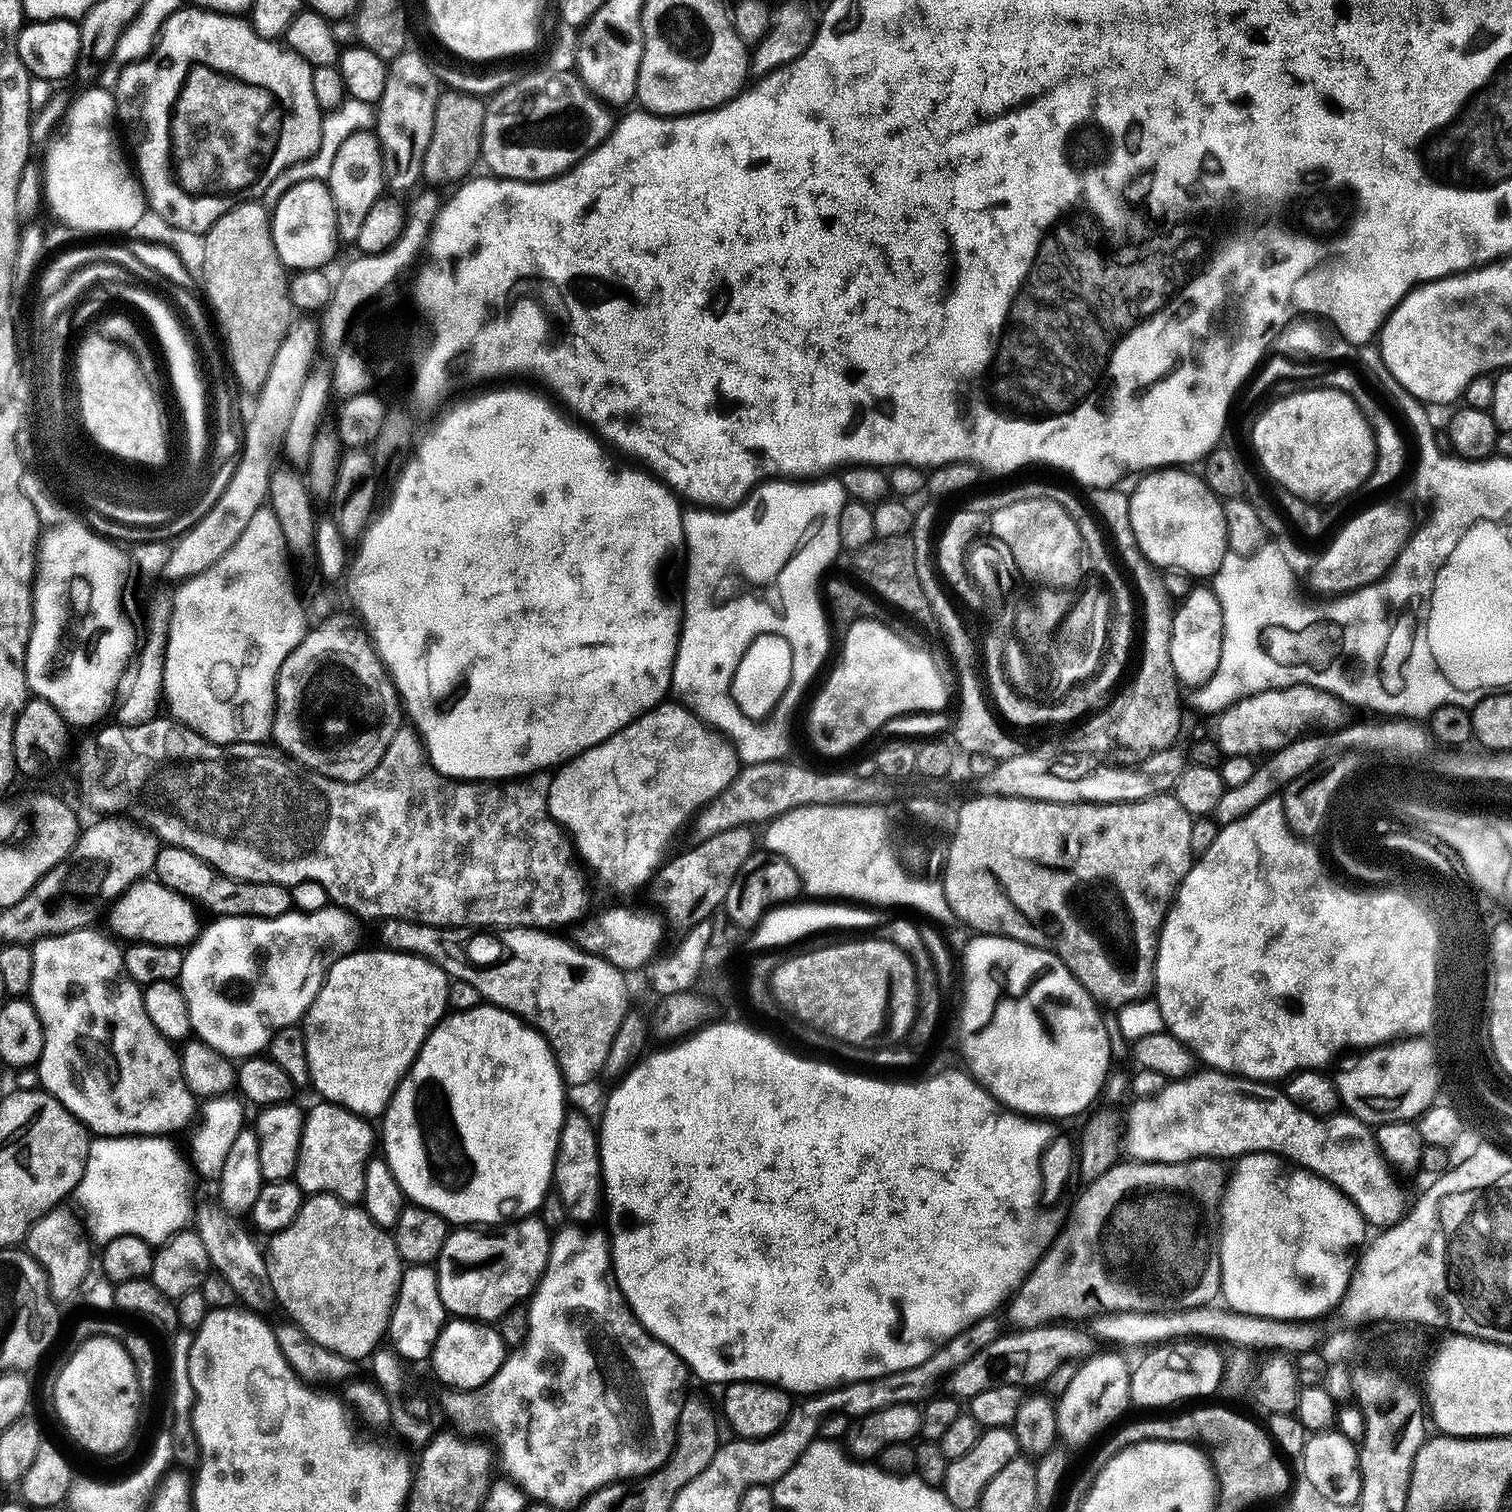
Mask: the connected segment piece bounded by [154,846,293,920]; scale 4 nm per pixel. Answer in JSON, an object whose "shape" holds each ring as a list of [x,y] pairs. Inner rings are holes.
{"shape":[[[171,846],[161,847],[156,856],[154,869],[155,879],[168,888],[187,896],[201,909],[209,908],[221,916],[261,916],[267,920],[278,918],[282,914],[293,911],[292,893],[285,885],[271,884],[270,882],[250,882],[249,880],[232,880],[223,876],[190,850],[174,848]]]}

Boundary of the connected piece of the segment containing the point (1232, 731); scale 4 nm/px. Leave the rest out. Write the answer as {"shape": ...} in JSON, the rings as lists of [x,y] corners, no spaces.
{"shape":[[[1295,684],[1285,688],[1271,688],[1265,692],[1259,692],[1253,696],[1242,698],[1236,704],[1232,704],[1225,712],[1219,713],[1214,739],[1219,751],[1224,756],[1251,756],[1259,757],[1261,754],[1276,752],[1286,747],[1290,742],[1299,740],[1305,734],[1331,734],[1347,725],[1350,717],[1349,705],[1340,700],[1334,694],[1326,690],[1318,690],[1314,686]]]}

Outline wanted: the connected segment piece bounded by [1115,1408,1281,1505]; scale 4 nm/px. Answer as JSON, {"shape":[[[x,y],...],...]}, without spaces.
{"shape":[[[1192,1408],[1173,1420],[1123,1424],[1115,1429],[1117,1449],[1137,1444],[1139,1440],[1157,1438],[1171,1438],[1182,1444],[1194,1444],[1207,1449],[1212,1471],[1216,1473],[1216,1483],[1223,1488],[1224,1496],[1228,1496],[1228,1504],[1248,1504],[1248,1500],[1256,1500],[1263,1505],[1281,1499],[1276,1494],[1276,1459],[1281,1453],[1274,1447],[1267,1431],[1240,1412],[1231,1412],[1228,1408]]]}

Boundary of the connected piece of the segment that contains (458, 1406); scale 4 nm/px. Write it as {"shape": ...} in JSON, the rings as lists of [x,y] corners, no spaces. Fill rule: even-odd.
{"shape":[[[564,1226],[559,1229],[551,1237],[552,1249],[548,1255],[548,1265],[546,1270],[542,1274],[540,1283],[536,1286],[536,1291],[532,1293],[530,1299],[527,1301],[528,1307],[528,1333],[524,1336],[524,1340],[517,1347],[513,1347],[511,1351],[505,1355],[504,1364],[498,1371],[494,1374],[494,1378],[490,1378],[490,1382],[486,1382],[481,1388],[473,1388],[471,1390],[452,1390],[447,1394],[448,1401],[445,1402],[443,1411],[446,1413],[448,1411],[448,1416],[457,1424],[455,1427],[459,1429],[461,1433],[468,1434],[468,1431],[481,1432],[484,1436],[489,1436],[494,1443],[500,1444],[500,1454],[498,1450],[498,1468],[500,1468],[505,1477],[511,1480],[512,1483],[518,1485],[518,1487],[523,1490],[525,1497],[531,1498],[532,1500],[541,1500],[546,1502],[550,1506],[554,1506],[557,1510],[564,1510],[564,1508],[575,1509],[577,1506],[584,1503],[589,1496],[593,1496],[600,1488],[604,1488],[607,1484],[620,1484],[628,1480],[627,1482],[635,1481],[637,1478],[643,1478],[648,1476],[652,1472],[657,1472],[658,1469],[663,1467],[664,1464],[668,1463],[668,1459],[672,1456],[672,1448],[676,1445],[676,1427],[680,1422],[680,1405],[684,1403],[686,1399],[686,1391],[684,1392],[684,1387],[687,1386],[688,1380],[690,1381],[690,1373],[688,1368],[682,1362],[682,1358],[678,1358],[678,1354],[674,1354],[674,1350],[670,1350],[670,1346],[666,1346],[662,1342],[658,1342],[658,1338],[654,1338],[652,1335],[645,1330],[643,1326],[638,1322],[638,1318],[630,1310],[628,1303],[624,1301],[624,1296],[620,1293],[620,1288],[616,1285],[616,1278],[612,1274],[612,1245],[610,1243],[610,1236],[603,1227],[592,1228],[596,1226],[572,1226],[576,1228],[570,1228],[571,1226]]]}

